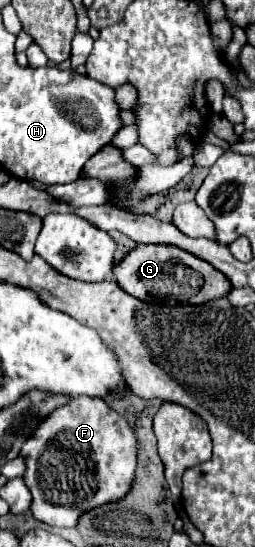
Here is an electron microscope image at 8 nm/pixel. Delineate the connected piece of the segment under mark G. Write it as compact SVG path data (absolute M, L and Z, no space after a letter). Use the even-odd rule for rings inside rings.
M146 244L132 248L114 266L114 276L120 288L130 296L144 302L164 302L164 304L204 304L214 298L222 298L232 288L228 278L222 276L208 262L166 244ZM200 280L200 282L198 282Z

